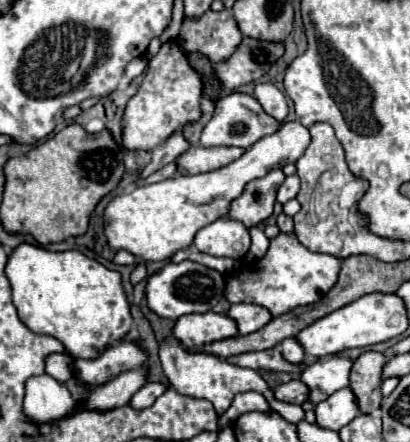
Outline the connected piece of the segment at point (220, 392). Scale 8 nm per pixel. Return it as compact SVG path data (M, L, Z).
M164 338L160 342L160 360L162 360L162 368L164 368L164 374L168 376L170 380L170 386L180 392L180 394L186 394L186 396L194 396L194 398L206 398L214 404L216 412L222 414L232 398L238 394L238 392L246 392L246 390L256 390L260 392L272 410L276 410L282 418L286 418L288 422L292 424L298 424L304 420L304 408L298 406L298 404L288 404L288 402L280 402L276 400L274 396L274 390L268 386L268 382L256 372L256 370L250 370L250 368L240 368L236 364L230 364L226 360L220 360L218 356L214 354L208 354L208 352L190 352L186 350L176 338Z

